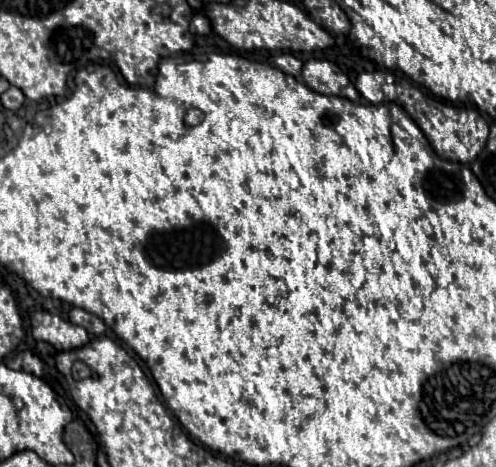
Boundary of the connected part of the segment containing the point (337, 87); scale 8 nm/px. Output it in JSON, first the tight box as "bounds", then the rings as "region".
{"bounds":[301,59,359,101],"region":[[[319,59],[307,61],[301,69],[301,79],[317,93],[347,97],[351,101],[359,97],[357,89],[351,85],[347,75],[331,61],[319,61]]]}

